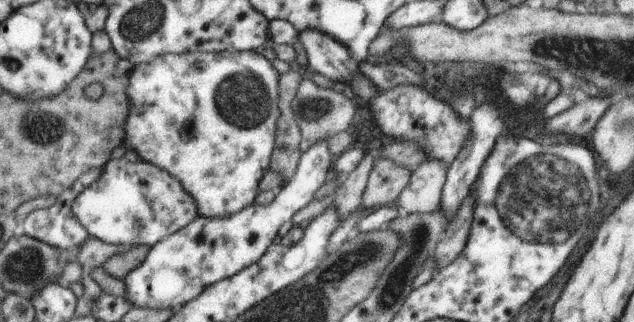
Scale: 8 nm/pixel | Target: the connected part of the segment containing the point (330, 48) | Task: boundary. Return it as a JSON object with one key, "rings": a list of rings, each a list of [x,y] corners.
{"rings":[[[307,29],[299,34],[298,39],[306,49],[310,70],[326,76],[334,83],[350,85],[348,81],[360,72],[349,48],[327,33]]]}

